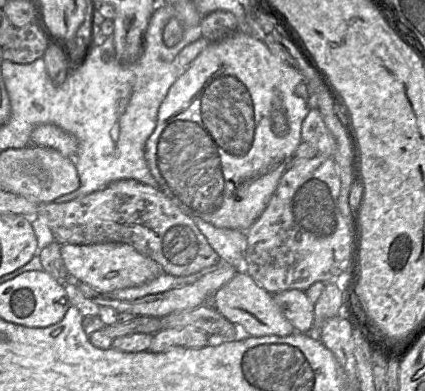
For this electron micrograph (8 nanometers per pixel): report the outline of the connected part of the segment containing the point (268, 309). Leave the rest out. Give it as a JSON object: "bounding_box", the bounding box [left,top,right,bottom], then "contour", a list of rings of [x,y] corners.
{"bounding_box":[212,271,296,337],"contour":[[[239,271],[212,296],[213,307],[233,324],[241,325],[252,337],[289,336],[296,332],[273,299],[273,294],[260,287],[245,271]]]}

